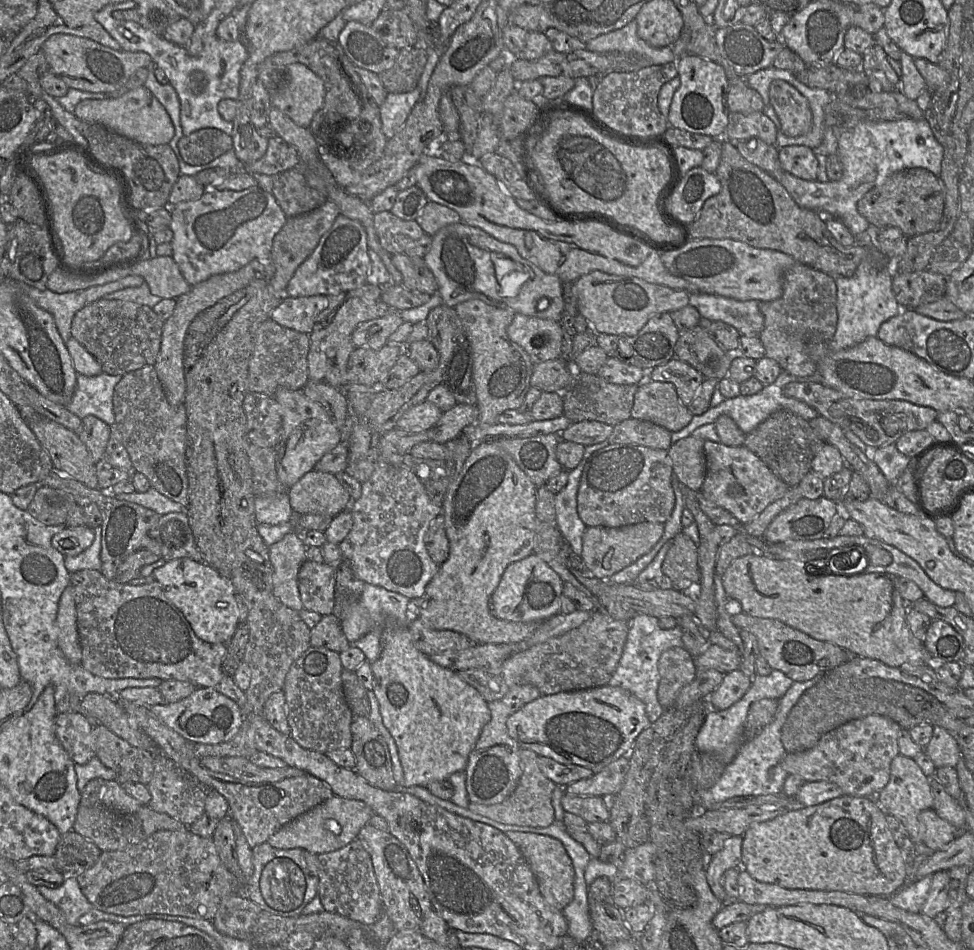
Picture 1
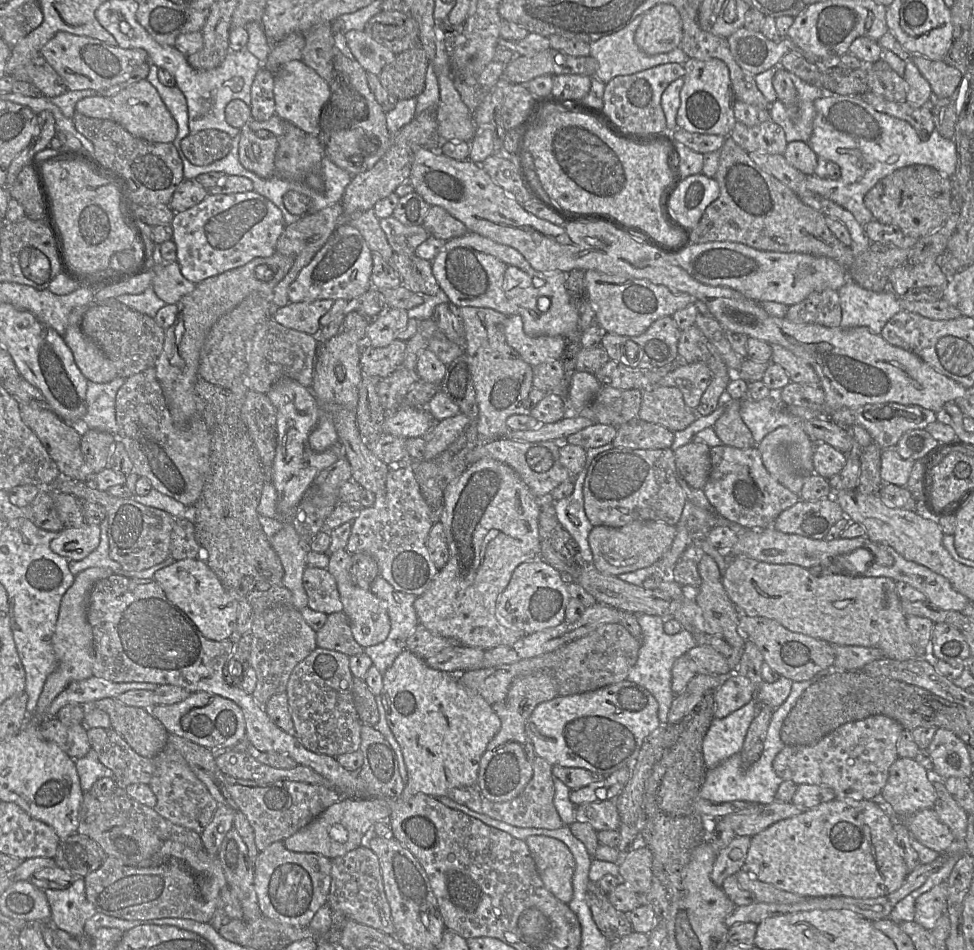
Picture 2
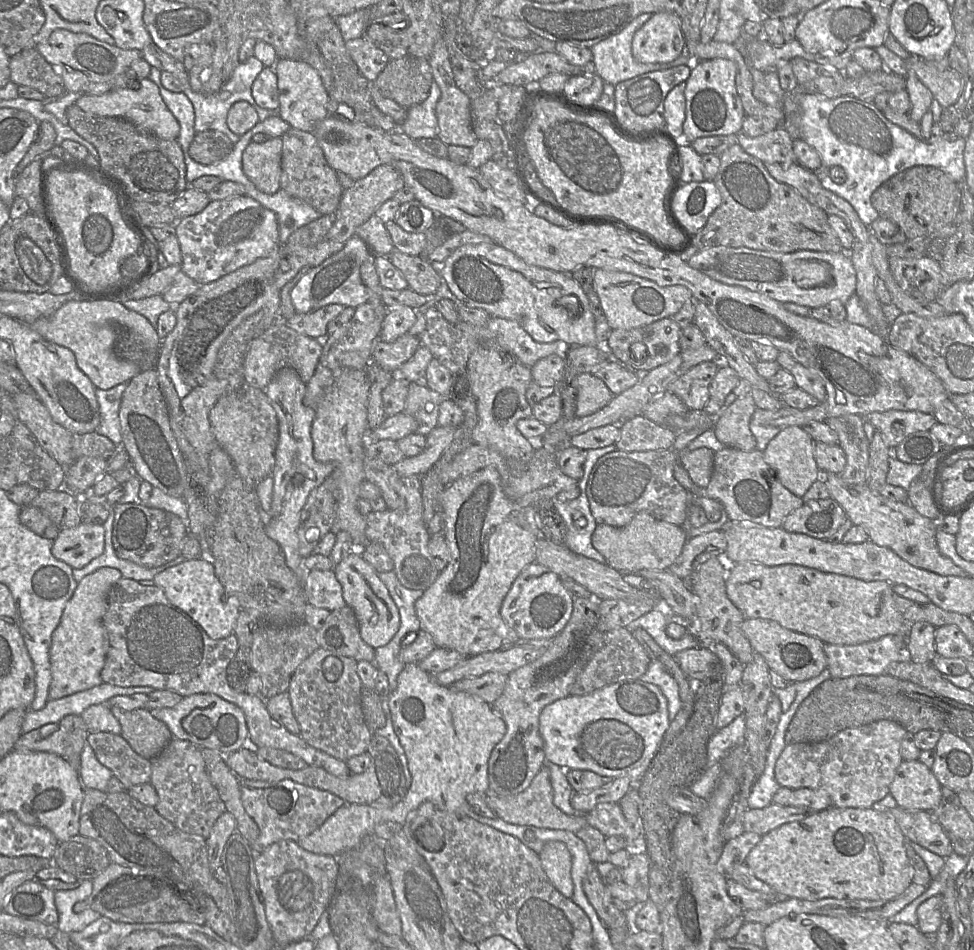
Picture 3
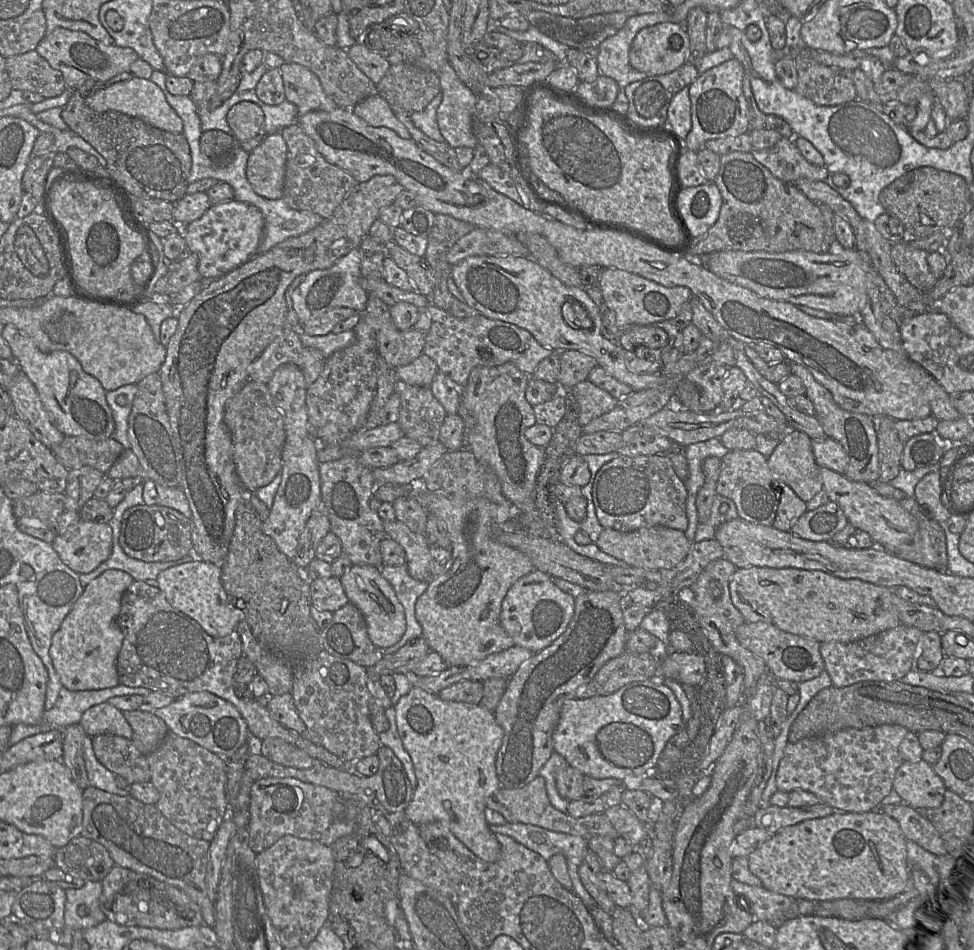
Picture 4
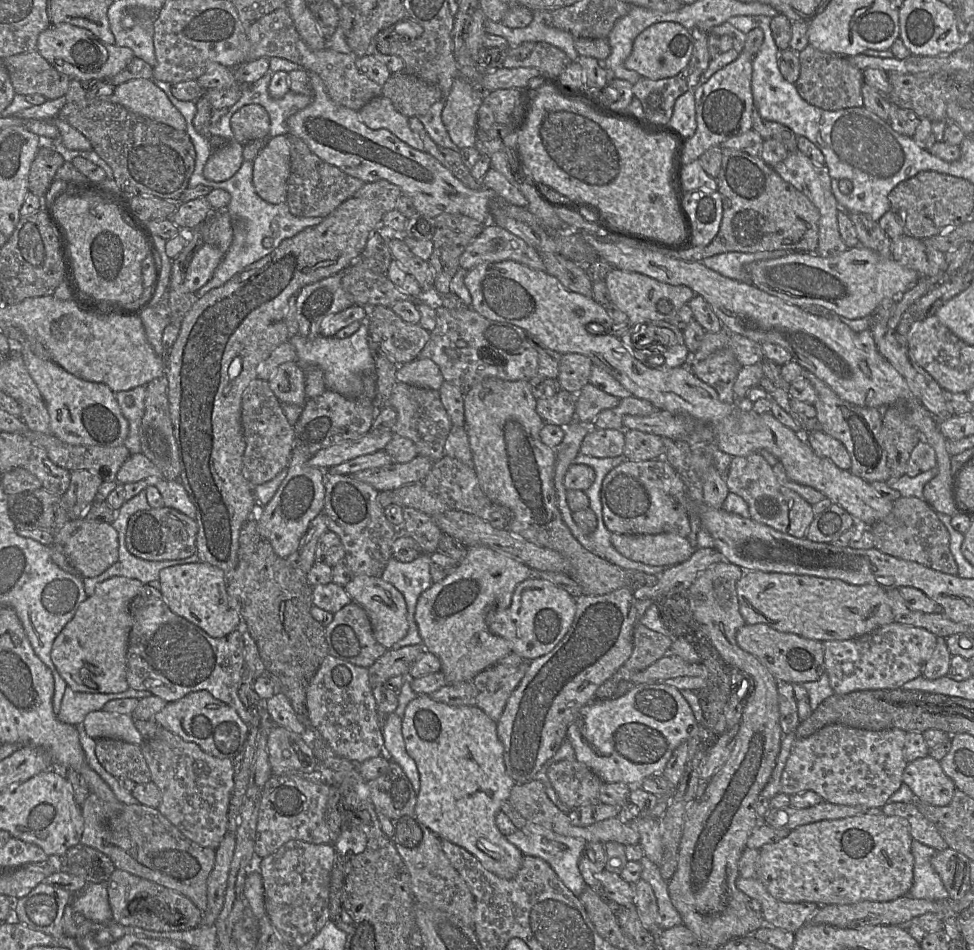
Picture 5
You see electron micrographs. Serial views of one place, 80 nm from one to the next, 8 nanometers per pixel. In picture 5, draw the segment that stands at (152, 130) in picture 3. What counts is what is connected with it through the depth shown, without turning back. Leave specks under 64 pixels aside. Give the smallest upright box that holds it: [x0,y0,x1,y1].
[110,78,186,131]

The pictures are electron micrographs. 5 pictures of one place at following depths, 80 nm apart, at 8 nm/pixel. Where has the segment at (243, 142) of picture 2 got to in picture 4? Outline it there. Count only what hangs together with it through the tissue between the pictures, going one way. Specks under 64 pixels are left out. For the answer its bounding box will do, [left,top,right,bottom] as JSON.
[246,132,287,200]

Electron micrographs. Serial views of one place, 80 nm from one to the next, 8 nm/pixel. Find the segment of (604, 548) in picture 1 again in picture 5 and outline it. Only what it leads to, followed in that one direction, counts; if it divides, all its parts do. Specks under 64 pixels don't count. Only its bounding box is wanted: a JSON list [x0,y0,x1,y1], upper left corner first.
[610,533,695,567]

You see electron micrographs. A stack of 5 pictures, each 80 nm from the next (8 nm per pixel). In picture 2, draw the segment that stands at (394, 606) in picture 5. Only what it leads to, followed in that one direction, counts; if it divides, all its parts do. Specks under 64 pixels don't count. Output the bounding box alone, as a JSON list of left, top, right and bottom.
[328,549,391,648]

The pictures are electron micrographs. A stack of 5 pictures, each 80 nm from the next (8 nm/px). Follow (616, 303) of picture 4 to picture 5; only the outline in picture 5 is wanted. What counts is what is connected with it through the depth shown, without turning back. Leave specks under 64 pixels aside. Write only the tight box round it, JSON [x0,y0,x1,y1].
[605,269,695,324]

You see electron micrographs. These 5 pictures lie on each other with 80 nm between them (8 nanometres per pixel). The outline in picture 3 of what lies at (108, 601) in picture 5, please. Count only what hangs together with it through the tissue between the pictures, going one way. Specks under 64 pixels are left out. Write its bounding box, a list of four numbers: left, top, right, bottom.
[49,567,122,700]

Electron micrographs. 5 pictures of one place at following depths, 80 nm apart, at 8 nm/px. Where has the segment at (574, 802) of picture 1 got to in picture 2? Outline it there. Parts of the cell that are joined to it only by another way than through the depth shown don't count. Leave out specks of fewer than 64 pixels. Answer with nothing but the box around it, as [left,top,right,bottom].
[575,800,621,831]

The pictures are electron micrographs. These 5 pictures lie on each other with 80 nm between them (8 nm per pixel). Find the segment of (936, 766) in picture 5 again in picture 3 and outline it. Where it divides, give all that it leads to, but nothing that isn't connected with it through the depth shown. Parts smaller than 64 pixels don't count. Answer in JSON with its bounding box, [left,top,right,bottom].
[889,761,942,812]

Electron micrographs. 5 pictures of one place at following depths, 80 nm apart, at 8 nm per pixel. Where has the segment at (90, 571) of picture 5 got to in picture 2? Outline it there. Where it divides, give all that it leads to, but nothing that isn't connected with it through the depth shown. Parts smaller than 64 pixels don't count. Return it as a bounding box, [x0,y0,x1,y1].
[50,524,100,561]

